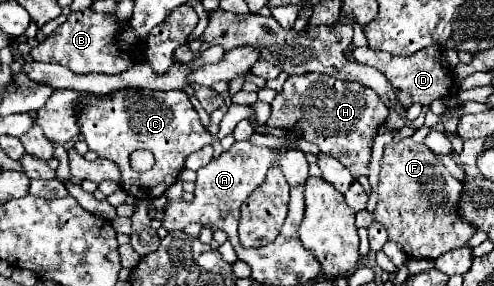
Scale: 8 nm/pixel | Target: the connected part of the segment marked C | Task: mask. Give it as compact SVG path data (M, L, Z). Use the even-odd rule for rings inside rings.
M119 89L109 95L95 95L95 93L83 93L81 97L81 109L77 111L77 123L81 129L81 135L85 137L85 143L91 151L95 151L101 159L111 159L121 167L123 175L123 189L127 195L139 197L139 199L155 199L163 195L169 185L175 183L179 177L185 159L193 153L203 149L205 145L213 145L219 137L211 137L211 133L201 125L197 111L193 109L189 97L183 91L149 91L149 89ZM135 149L149 149L155 155L155 167L147 173L133 173L129 167L129 155Z

